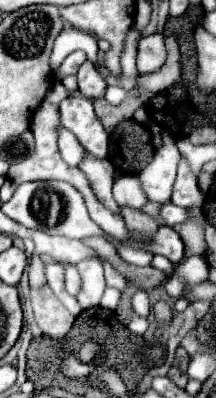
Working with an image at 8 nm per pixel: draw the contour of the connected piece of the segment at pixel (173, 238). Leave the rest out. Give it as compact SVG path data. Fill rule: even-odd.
M160 226L154 238L148 242L152 254L162 254L174 264L182 262L184 258L184 242L178 232L174 232L170 226Z

